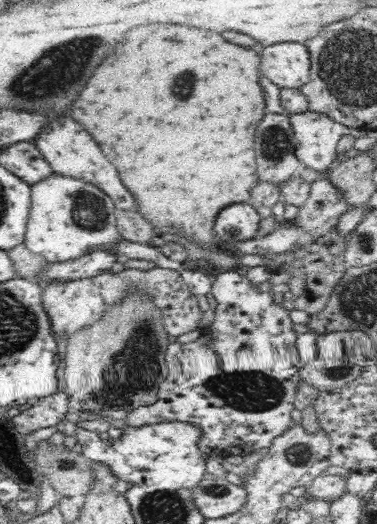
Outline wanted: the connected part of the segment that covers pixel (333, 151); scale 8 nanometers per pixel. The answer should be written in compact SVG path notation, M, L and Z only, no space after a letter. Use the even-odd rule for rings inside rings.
M310 110L290 115L290 121L295 132L296 148L294 154L296 160L301 166L315 171L315 176L337 163L339 152L345 147L348 136L357 137L361 134L361 131L356 128L344 127L329 117L323 116L321 113L313 113Z

